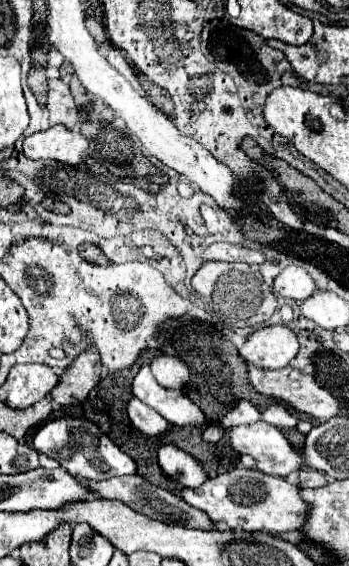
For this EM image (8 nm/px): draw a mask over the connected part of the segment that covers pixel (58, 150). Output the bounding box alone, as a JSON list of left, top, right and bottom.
[24,125,88,165]

